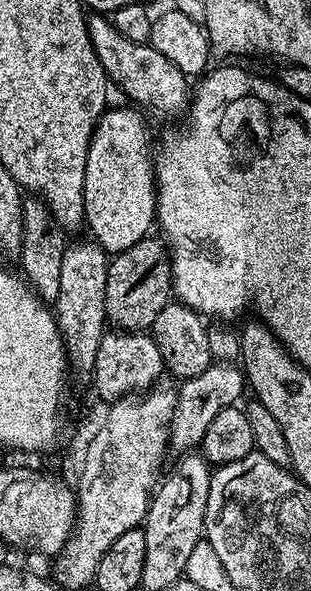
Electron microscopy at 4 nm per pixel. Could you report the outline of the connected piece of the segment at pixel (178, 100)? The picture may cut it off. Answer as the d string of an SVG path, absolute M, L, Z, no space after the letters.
M91 16L88 24L92 47L104 67L107 78L113 84L115 81L135 101L131 101L135 106L143 110L155 109L156 112L163 113L166 117L174 117L177 113L187 112L188 102L192 97L188 78L175 65L168 63L168 59L164 59L160 51L156 51L148 43L141 45L132 43L132 39L124 39L124 35L116 31L114 22L109 16Z

